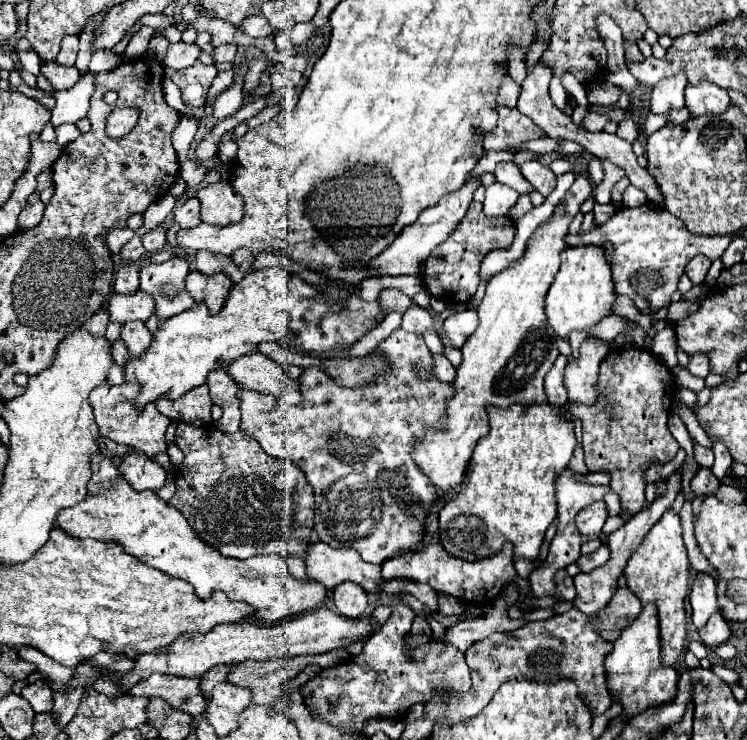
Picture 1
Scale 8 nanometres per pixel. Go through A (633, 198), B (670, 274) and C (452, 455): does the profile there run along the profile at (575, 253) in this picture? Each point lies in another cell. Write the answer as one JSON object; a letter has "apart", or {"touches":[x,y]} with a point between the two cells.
{"A":"apart","B":{"touches":[585,244]},"C":{"touches":[547,294]}}

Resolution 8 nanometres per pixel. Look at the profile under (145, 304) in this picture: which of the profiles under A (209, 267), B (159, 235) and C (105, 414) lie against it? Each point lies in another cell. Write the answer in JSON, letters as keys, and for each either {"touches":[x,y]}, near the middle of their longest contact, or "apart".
{"A":"apart","B":"apart","C":"apart"}

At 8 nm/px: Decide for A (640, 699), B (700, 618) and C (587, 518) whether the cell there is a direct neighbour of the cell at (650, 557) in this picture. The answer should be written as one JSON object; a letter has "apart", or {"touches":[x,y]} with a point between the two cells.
{"A":{"touches":[659,636]},"B":{"touches":[689,582]},"C":"apart"}

